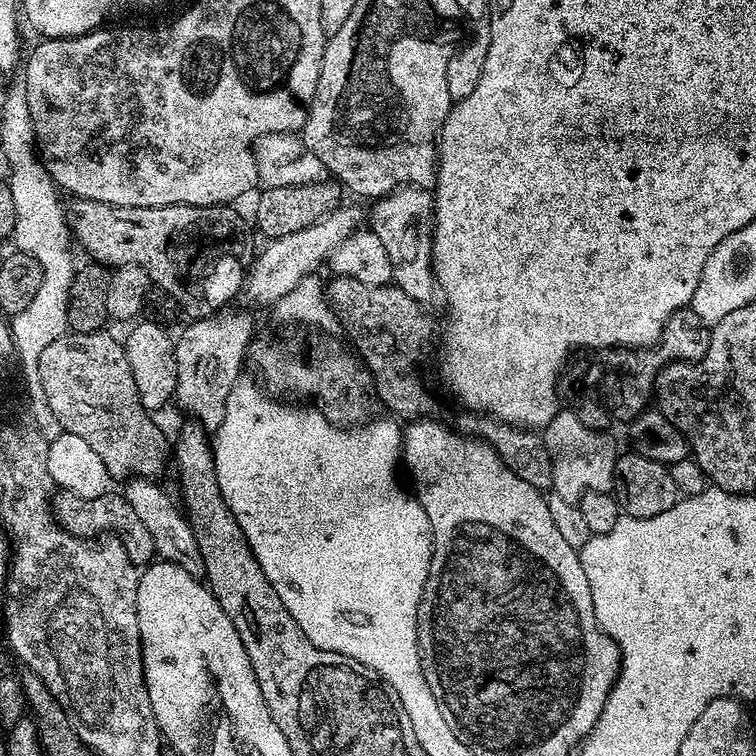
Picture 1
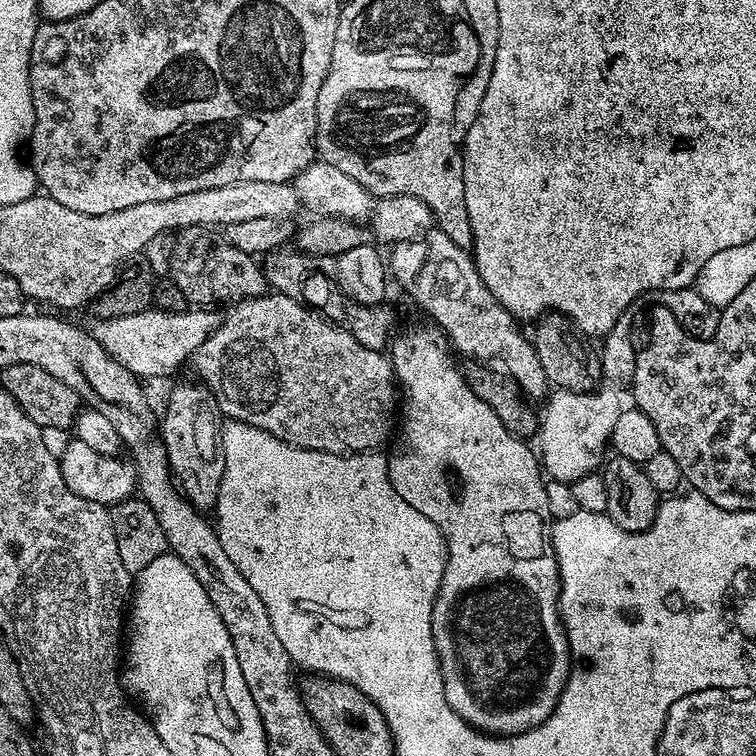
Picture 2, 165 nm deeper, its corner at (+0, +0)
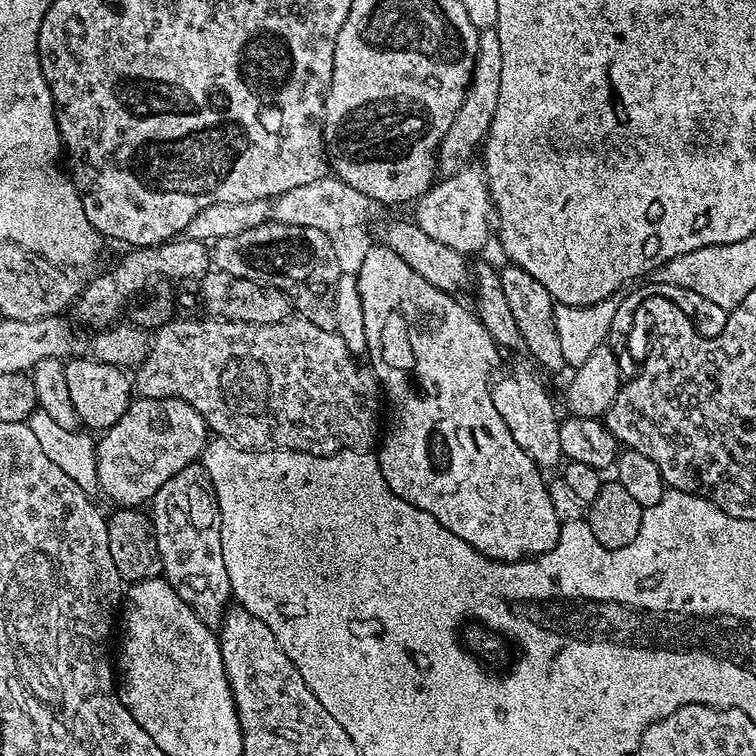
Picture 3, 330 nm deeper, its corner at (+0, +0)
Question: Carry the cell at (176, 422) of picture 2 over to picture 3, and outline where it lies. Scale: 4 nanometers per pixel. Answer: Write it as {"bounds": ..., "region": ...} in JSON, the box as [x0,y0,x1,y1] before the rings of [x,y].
{"bounds":[150,463,233,625],"region":[[[199,463],[188,464],[182,470],[178,470],[178,474],[174,474],[174,478],[170,478],[170,482],[163,484],[152,495],[150,515],[158,542],[158,552],[164,567],[163,579],[172,585],[178,596],[190,606],[190,610],[194,610],[194,614],[198,614],[198,618],[202,618],[204,624],[219,625],[230,607],[233,595],[230,578],[226,574],[226,562],[222,554],[220,507],[216,501],[216,493],[212,491],[212,482],[208,479],[208,473]]]}

